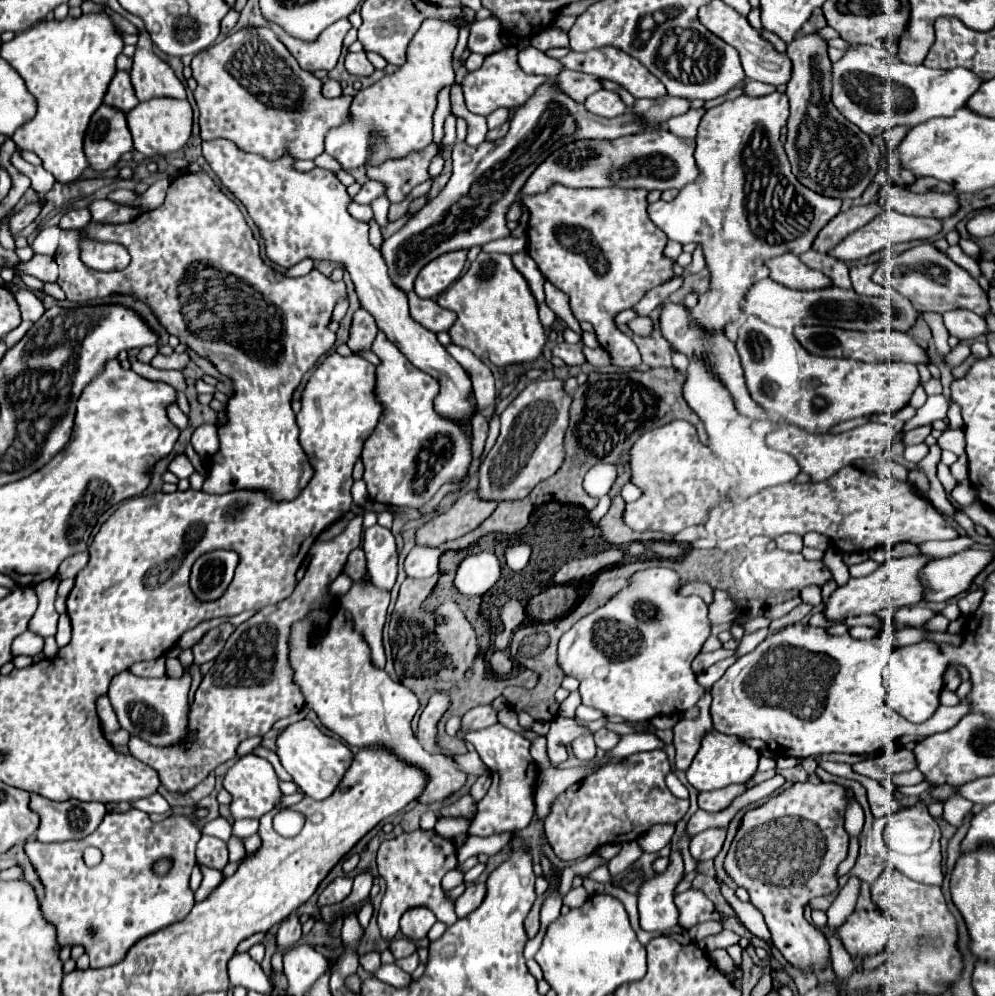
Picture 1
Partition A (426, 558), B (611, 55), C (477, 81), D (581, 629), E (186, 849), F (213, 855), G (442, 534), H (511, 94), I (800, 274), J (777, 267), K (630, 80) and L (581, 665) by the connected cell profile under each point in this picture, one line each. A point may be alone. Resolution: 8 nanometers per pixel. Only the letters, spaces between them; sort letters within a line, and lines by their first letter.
A
B K
C H
D L
E
F
G
I J

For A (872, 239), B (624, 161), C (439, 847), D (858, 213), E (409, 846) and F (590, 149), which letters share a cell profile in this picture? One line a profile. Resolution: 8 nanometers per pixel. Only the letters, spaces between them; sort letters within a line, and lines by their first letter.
A
B F
C E
D

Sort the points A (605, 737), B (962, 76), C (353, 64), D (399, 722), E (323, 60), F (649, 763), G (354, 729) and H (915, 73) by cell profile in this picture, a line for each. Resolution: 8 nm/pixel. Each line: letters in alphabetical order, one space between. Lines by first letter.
A
B H
C
D G
E
F

